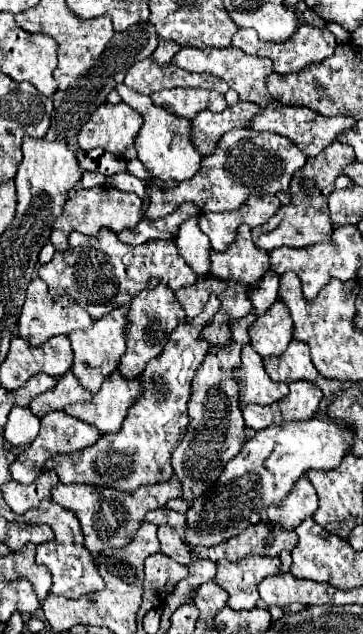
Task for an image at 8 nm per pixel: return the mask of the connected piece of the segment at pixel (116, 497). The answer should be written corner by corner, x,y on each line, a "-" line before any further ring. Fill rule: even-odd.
171,476
165,482
153,484
153,486
141,486
135,492
121,492
115,488
101,488
101,486
85,486
85,484
57,484
51,490
51,498
69,508
71,512
75,512
75,516
79,518
83,536
85,536
85,548
91,554
99,554
107,548
125,548
135,532
139,530
143,516
149,510
161,508
165,506
167,500
171,498
179,498
181,496
181,482
177,480
177,476

